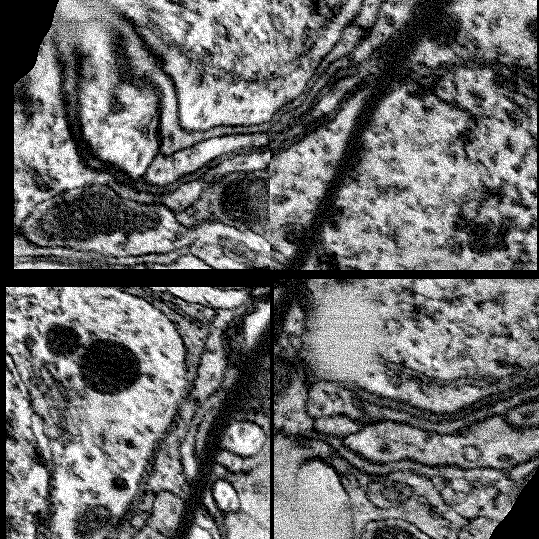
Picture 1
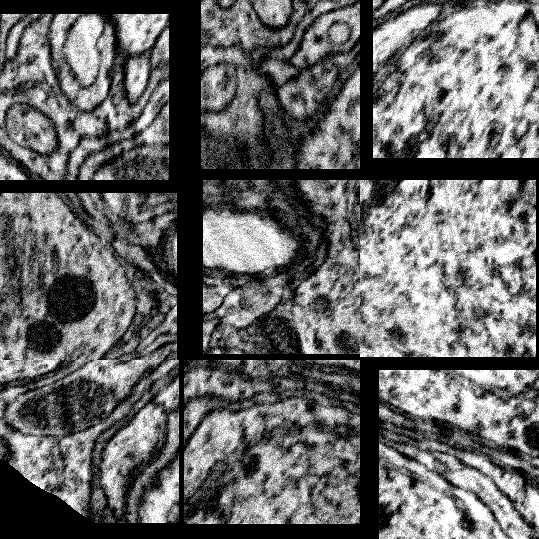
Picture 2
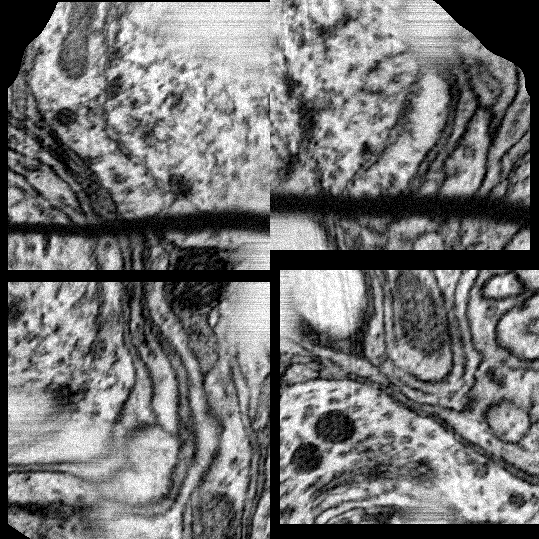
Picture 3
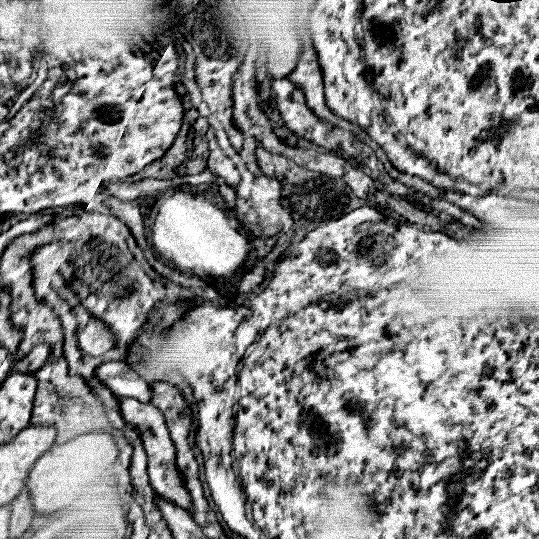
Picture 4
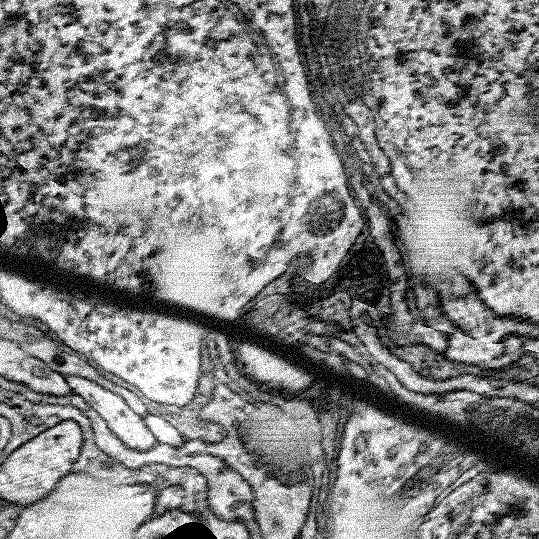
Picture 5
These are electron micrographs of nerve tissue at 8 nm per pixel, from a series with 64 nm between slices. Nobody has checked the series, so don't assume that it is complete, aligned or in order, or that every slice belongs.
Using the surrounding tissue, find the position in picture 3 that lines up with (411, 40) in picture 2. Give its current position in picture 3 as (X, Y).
(402, 101)

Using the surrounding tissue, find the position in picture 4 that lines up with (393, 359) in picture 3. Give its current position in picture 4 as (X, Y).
(116, 219)

